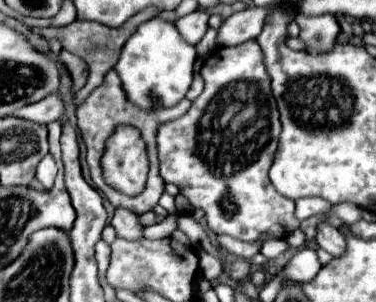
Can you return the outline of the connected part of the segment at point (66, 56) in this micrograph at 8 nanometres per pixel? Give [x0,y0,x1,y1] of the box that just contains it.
[59,49,89,93]

